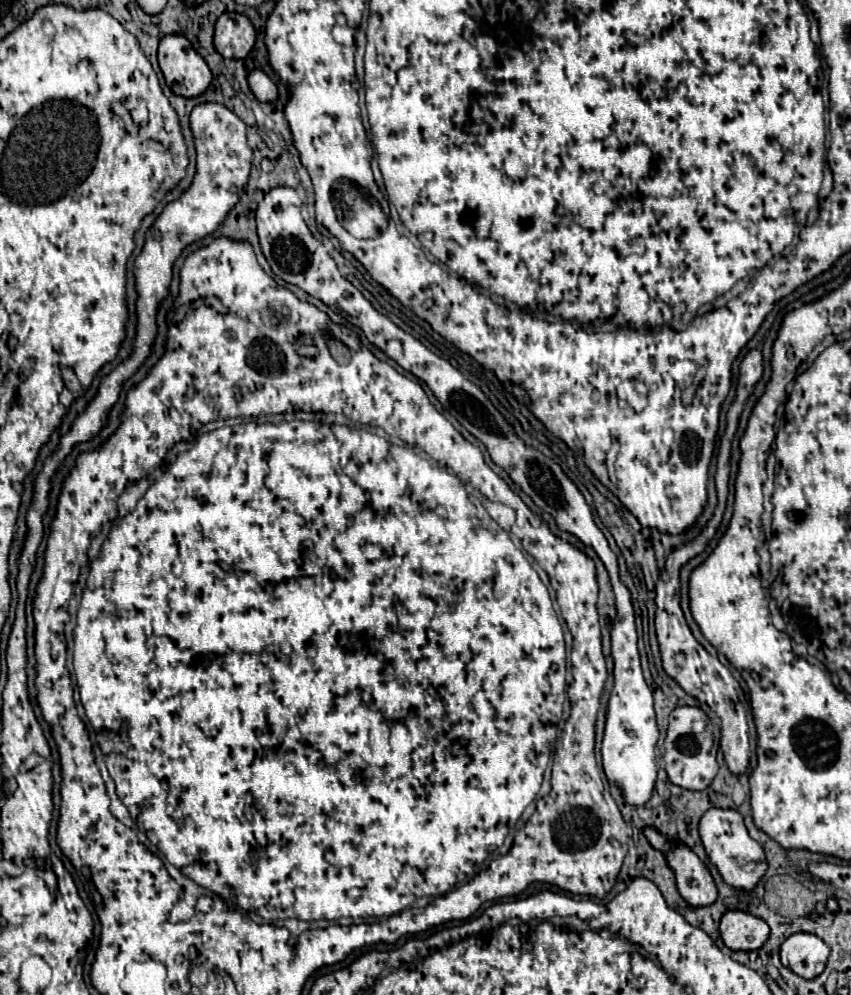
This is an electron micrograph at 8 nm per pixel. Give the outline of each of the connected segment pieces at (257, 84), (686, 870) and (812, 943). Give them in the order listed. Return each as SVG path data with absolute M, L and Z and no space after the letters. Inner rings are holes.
M252 69L248 73L248 85L254 97L262 103L274 103L278 99L278 87L276 83L262 71L262 69Z
M646 829L646 837L652 843L652 847L660 849L666 855L668 865L676 873L678 891L688 901L688 905L706 907L718 899L718 889L710 871L692 849L688 849L686 845L672 847L672 843L666 837L662 837L656 829Z
M794 933L780 947L782 965L804 979L818 977L828 961L830 947L812 933Z

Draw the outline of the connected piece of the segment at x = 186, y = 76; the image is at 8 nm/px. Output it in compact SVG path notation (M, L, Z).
M168 35L160 39L158 63L166 85L180 97L198 97L212 81L208 65L182 35Z

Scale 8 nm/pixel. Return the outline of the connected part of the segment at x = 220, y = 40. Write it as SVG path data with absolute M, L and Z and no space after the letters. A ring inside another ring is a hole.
M222 13L214 27L214 47L224 59L244 59L254 47L256 31L246 15Z

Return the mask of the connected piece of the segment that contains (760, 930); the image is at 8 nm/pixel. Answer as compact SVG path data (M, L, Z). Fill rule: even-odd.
M726 911L720 921L720 937L732 951L756 951L768 939L768 925L744 911Z

